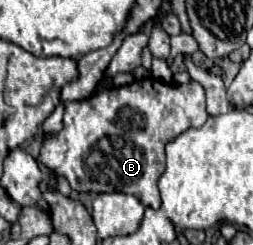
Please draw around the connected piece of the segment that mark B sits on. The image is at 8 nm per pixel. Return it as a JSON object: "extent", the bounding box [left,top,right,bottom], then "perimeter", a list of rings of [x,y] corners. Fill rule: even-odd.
{"extent":[38,77,208,209],"perimeter":[[[144,77],[136,79],[124,87],[110,87],[96,91],[92,97],[84,101],[64,101],[64,119],[62,131],[50,133],[42,141],[38,161],[48,167],[54,177],[68,179],[70,187],[78,193],[112,193],[122,191],[126,195],[136,195],[144,207],[158,209],[160,207],[160,193],[158,193],[158,179],[166,169],[164,147],[166,143],[174,141],[186,129],[202,127],[208,119],[206,113],[206,95],[202,85],[190,81],[180,87],[166,87],[166,83]]]}

